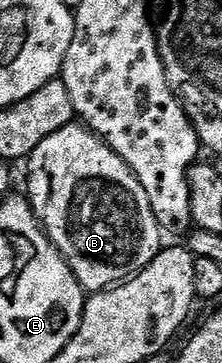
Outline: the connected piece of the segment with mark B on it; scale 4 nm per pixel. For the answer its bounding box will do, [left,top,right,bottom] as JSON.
[24,122,163,293]

